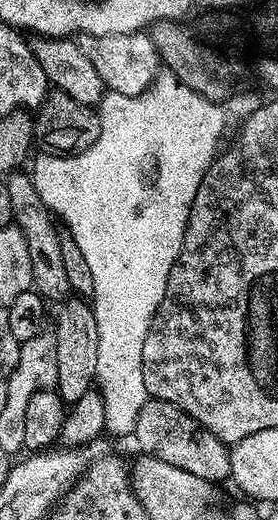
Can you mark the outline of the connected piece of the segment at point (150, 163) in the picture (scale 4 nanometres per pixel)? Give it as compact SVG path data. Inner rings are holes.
M160 72L151 81L151 87L137 96L125 96L114 92L104 93L103 99L99 101L97 113L99 115L99 135L97 140L89 148L85 148L80 154L70 156L48 156L42 152L34 155L30 163L29 175L33 184L36 186L37 194L47 206L47 209L60 223L65 225L66 233L73 236L77 242L77 248L81 250L81 256L85 256L85 261L89 263L89 273L93 276L93 288L95 296L93 299L93 309L97 320L97 372L95 381L101 400L105 404L105 430L111 434L134 435L135 421L141 412L141 408L149 401L149 395L145 388L145 376L143 375L143 345L145 336L151 331L151 321L155 319L155 314L159 310L161 300L165 296L165 288L169 284L171 269L175 267L175 262L179 258L179 253L183 247L183 237L185 228L189 220L189 212L193 208L193 200L197 196L197 188L201 188L201 180L205 172L215 161L217 151L220 149L219 141L223 138L223 133L227 130L227 110L223 102L210 102L205 96L193 92L177 76L170 72Z

